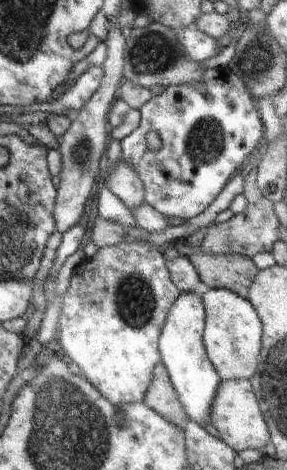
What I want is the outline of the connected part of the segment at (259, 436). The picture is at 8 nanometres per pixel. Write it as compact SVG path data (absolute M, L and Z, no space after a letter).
M251 380L222 381L210 410L210 421L220 433L220 439L230 445L237 454L247 449L260 451L271 442L270 432L262 417L259 402L256 401Z

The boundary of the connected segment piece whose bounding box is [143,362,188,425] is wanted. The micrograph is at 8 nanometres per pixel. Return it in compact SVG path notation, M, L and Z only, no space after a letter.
M158 362L157 367L154 368L152 386L149 388L143 404L148 405L164 420L168 420L172 424L178 425L188 419L162 362Z

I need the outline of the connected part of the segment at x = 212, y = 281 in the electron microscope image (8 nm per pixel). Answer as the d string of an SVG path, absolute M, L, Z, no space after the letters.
M184 246L182 253L190 260L200 281L208 289L227 289L238 294L241 298L248 299L248 290L259 272L252 258L245 255L206 254L206 252L202 252L201 248L194 250L190 246Z

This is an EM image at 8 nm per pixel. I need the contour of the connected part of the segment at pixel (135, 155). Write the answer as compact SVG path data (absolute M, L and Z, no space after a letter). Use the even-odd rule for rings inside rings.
M228 67L204 70L200 84L166 86L162 94L150 98L139 110L140 126L120 141L121 160L130 162L142 180L144 203L168 218L184 221L201 214L236 176L236 170L242 167L256 146L265 141L256 100ZM150 131L158 132L160 136L162 146L158 150L148 148L146 134Z

